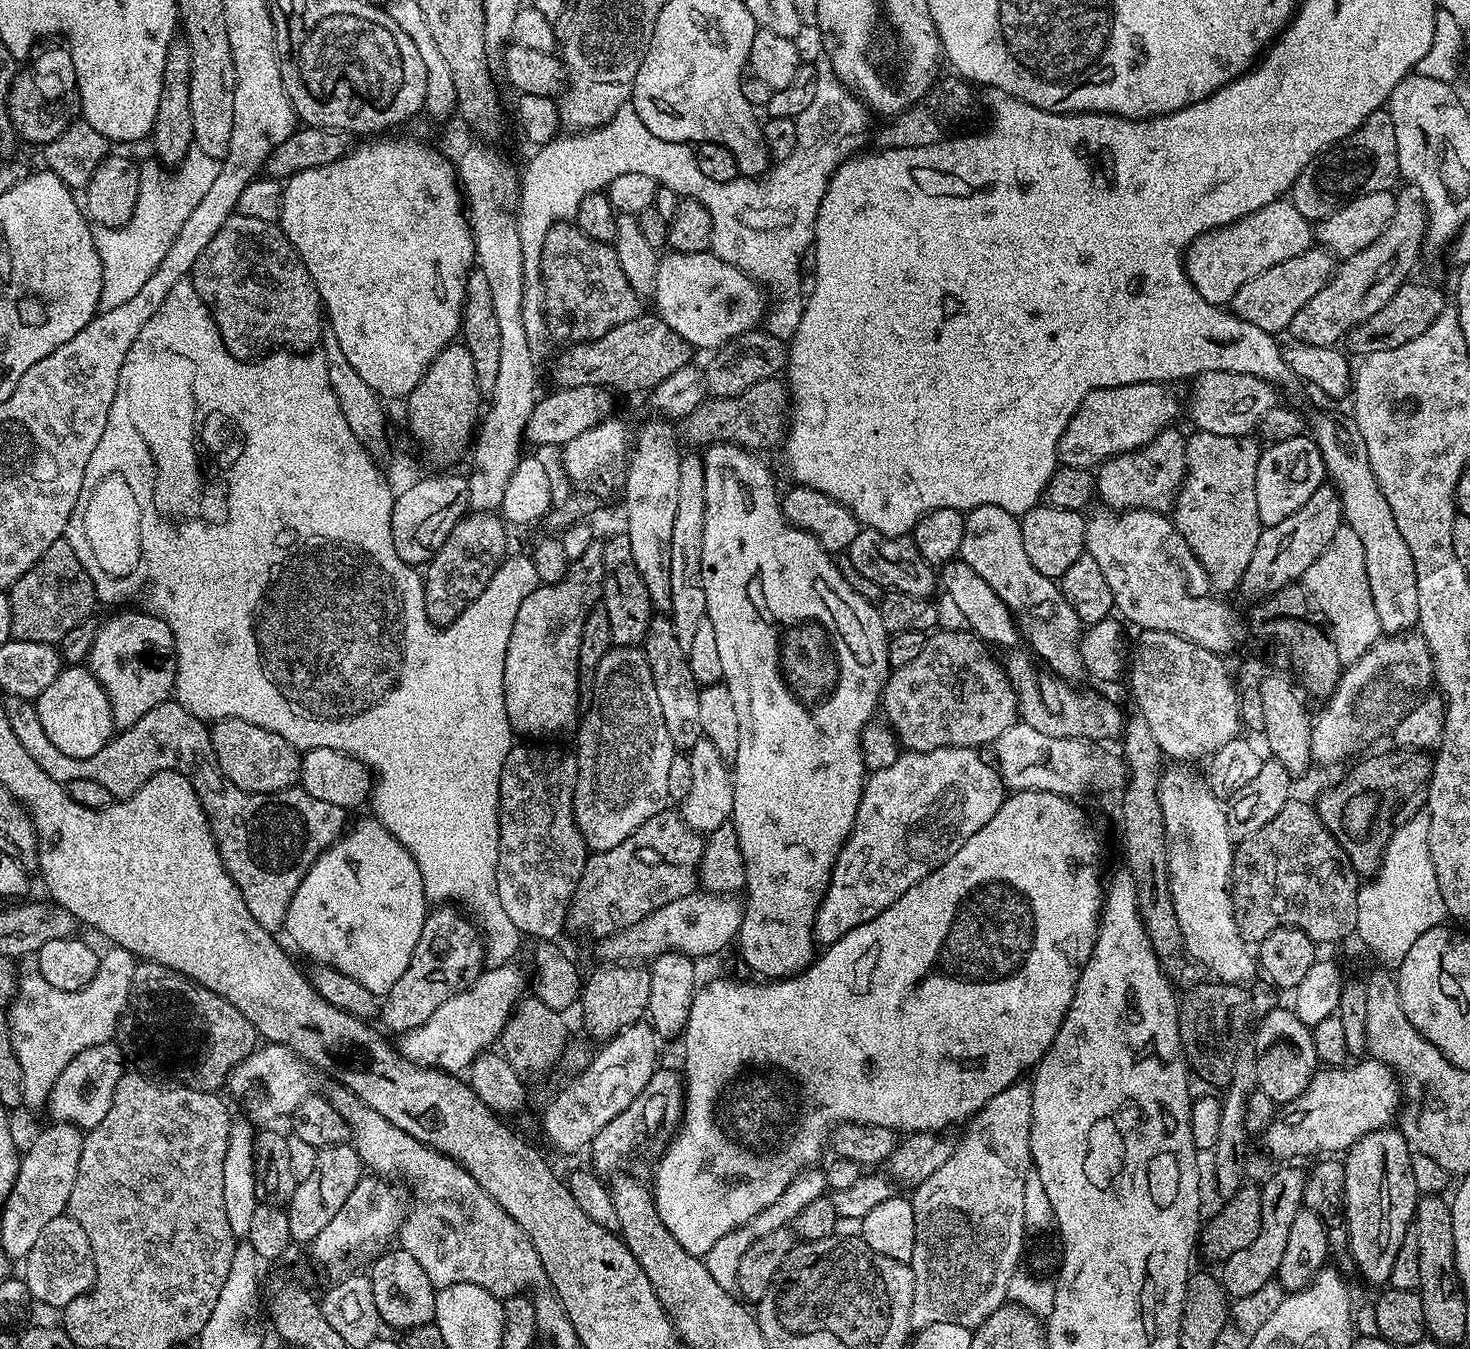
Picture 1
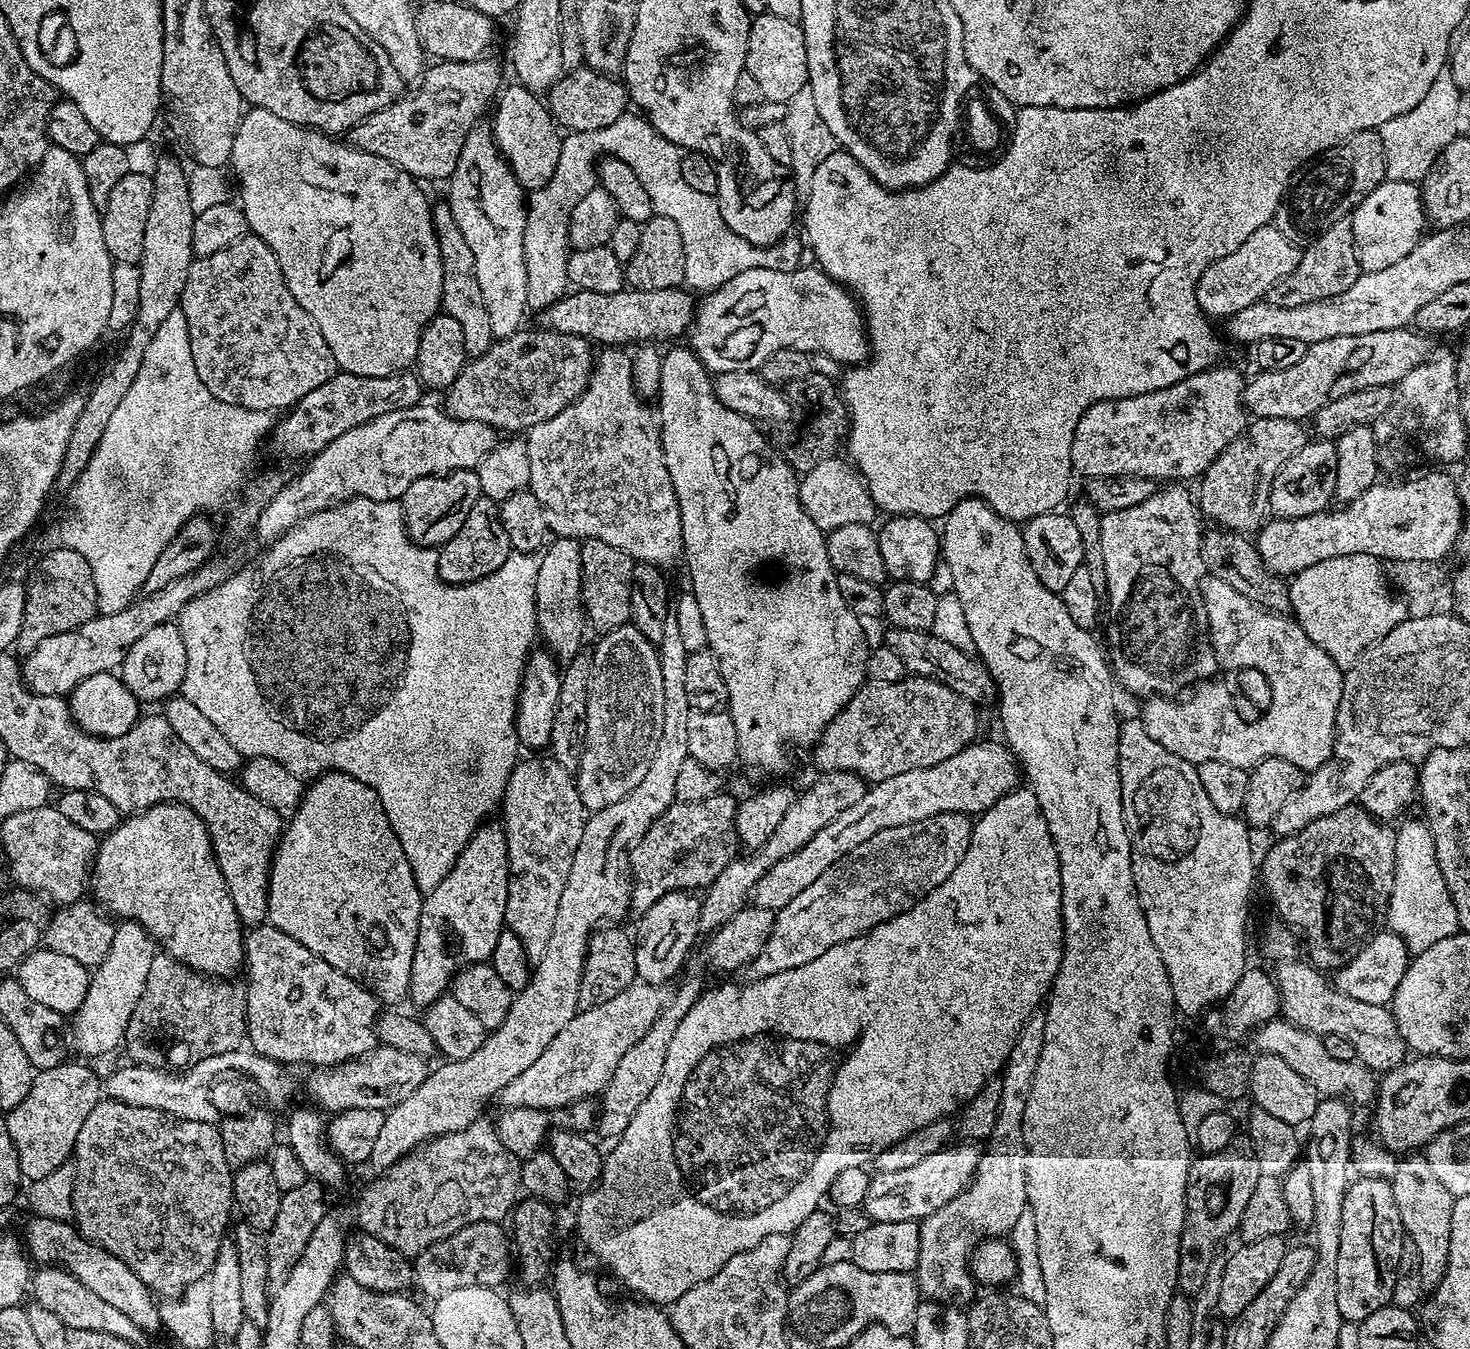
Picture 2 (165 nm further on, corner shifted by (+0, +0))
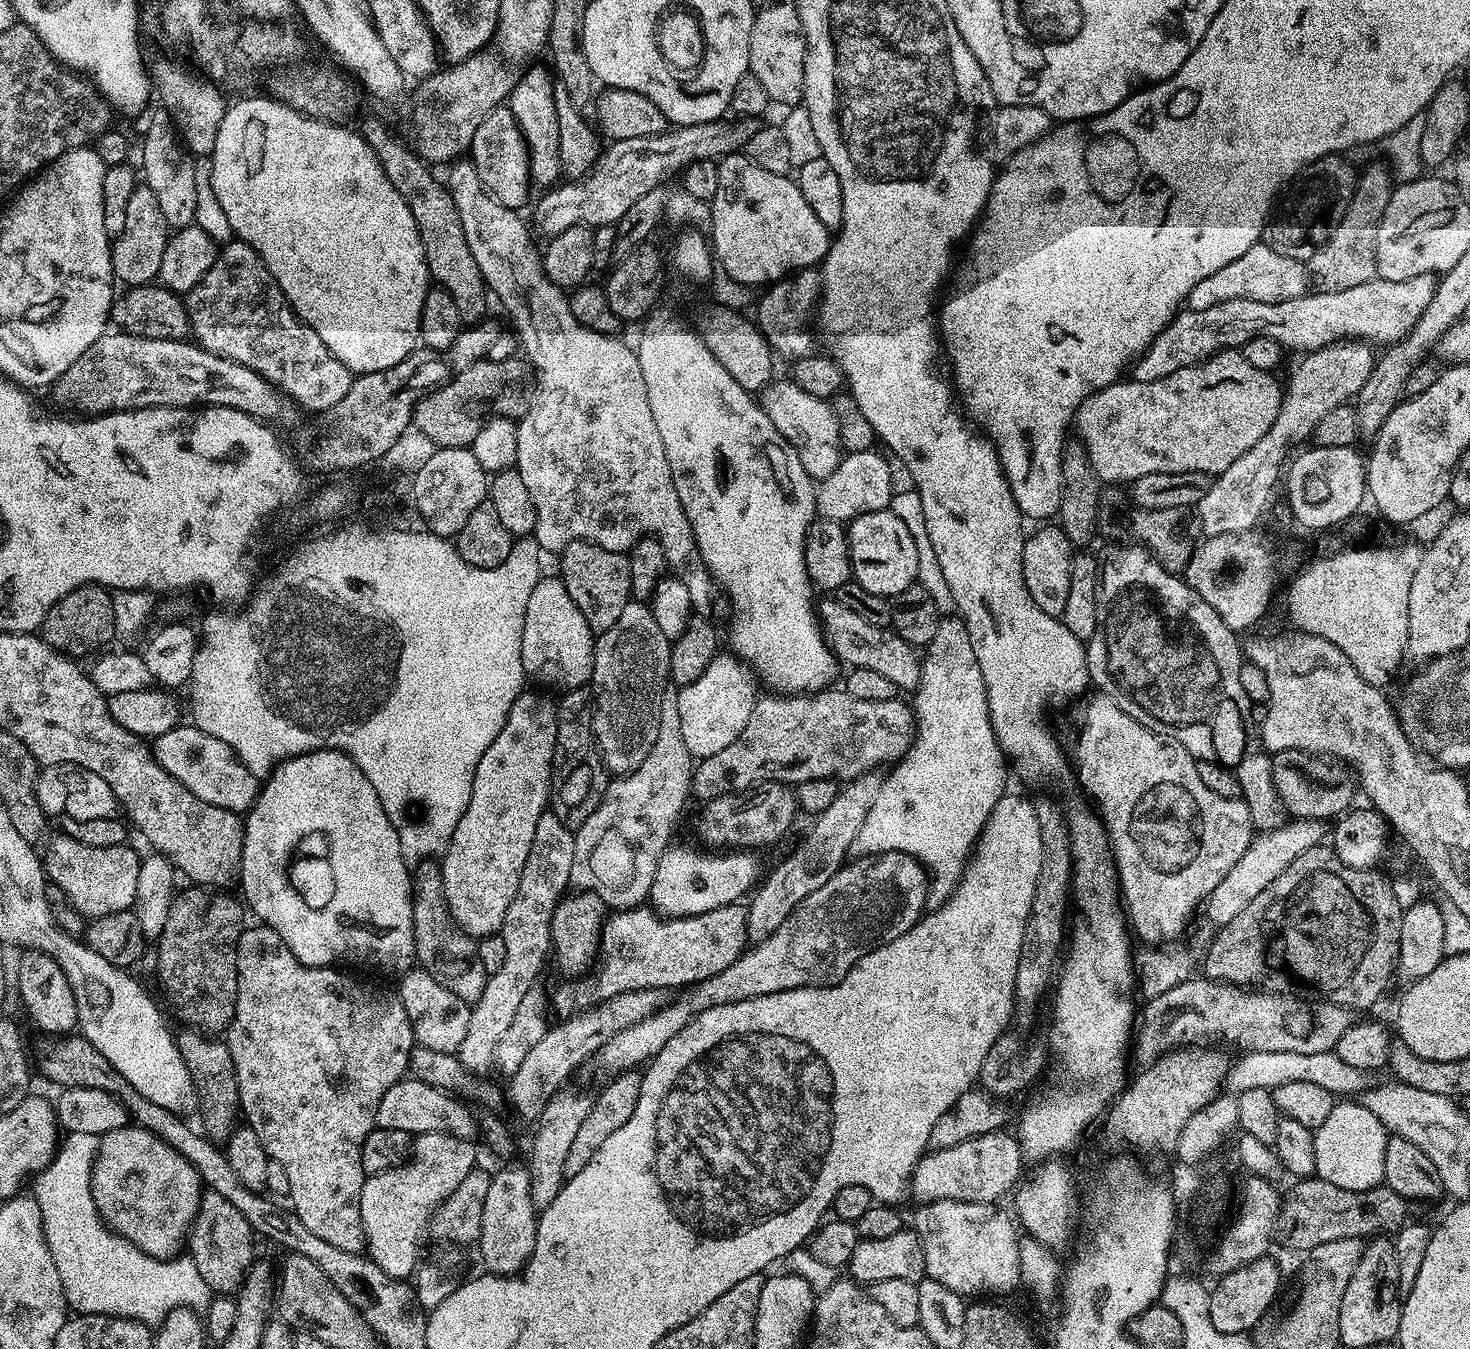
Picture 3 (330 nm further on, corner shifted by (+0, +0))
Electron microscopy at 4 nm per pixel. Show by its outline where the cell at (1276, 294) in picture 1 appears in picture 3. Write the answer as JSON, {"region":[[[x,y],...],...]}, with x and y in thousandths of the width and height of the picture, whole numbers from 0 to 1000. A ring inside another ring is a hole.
{"region":[[[933,122],[928,128],[924,128],[921,136],[920,148],[918,148],[912,167],[906,171],[901,181],[898,182],[888,193],[888,201],[893,214],[899,216],[912,216],[927,209],[937,207],[936,177],[940,159],[947,146],[948,131],[941,122]]]}

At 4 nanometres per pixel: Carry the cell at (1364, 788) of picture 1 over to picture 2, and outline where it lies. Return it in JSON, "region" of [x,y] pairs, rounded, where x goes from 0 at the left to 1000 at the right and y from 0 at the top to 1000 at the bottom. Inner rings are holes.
{"region":[[[920,597],[910,600],[907,603],[902,603],[894,609],[891,609],[891,612],[883,615],[879,620],[869,622],[867,624],[869,626],[860,635],[860,641],[858,640],[856,643],[859,652],[860,649],[860,661],[863,663],[863,667],[865,669],[866,675],[874,682],[873,684],[877,689],[881,689],[886,695],[886,702],[888,703],[890,702],[890,706],[888,706],[889,711],[899,719],[904,719],[903,718],[910,719],[914,715],[919,713],[920,709],[933,696],[937,689],[942,684],[944,678],[946,663],[948,657],[948,645],[950,644],[950,614],[936,608],[929,599]]]}

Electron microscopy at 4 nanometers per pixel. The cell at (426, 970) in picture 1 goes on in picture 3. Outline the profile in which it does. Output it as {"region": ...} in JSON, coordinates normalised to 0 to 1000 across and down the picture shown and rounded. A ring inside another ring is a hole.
{"region":[[[357,511],[350,523],[347,523],[347,529],[339,547],[333,550],[331,559],[328,559],[325,565],[325,571],[322,571],[322,583],[317,603],[314,603],[312,612],[309,612],[309,618],[299,638],[305,674],[310,681],[310,686],[318,694],[329,695],[338,693],[344,681],[344,675],[347,675],[347,669],[350,669],[350,663],[352,663],[352,654],[355,651],[358,636],[361,636],[361,627],[363,627],[366,606],[371,604],[374,596],[376,560],[379,544],[378,522],[365,513]]]}

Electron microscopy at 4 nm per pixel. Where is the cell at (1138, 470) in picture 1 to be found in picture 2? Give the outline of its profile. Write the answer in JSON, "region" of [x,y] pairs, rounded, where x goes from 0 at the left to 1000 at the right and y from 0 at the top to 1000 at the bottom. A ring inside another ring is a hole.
{"region":[[[795,358],[780,369],[780,372],[774,372],[774,375],[769,378],[752,380],[748,384],[752,421],[752,431],[750,434],[752,443],[752,460],[754,457],[750,471],[752,486],[759,506],[776,517],[798,514],[800,507],[810,509],[827,502],[827,498],[829,498],[827,486],[820,471],[822,453],[818,438],[820,422],[816,412],[818,383],[812,365],[810,368],[805,362],[807,361],[805,358]]]}

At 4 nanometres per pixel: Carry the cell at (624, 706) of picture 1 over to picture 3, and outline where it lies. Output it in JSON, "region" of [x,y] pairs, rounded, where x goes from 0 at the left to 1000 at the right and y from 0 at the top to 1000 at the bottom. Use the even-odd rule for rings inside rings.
{"region":[[[428,446],[426,452],[423,452],[423,458],[415,464],[415,467],[407,469],[405,472],[403,482],[403,498],[401,505],[404,524],[403,526],[403,543],[405,545],[405,552],[411,562],[411,568],[416,574],[431,572],[442,559],[445,550],[448,547],[449,537],[449,524],[450,514],[456,509],[454,491],[457,479],[448,467],[448,461],[445,461],[444,451],[438,446]]]}

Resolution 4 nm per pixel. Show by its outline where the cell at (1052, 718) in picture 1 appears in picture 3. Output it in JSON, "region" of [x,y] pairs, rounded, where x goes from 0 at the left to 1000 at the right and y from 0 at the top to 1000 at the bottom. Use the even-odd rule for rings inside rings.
{"region":[[[561,443],[563,445],[557,446],[556,459],[558,465],[563,474],[563,480],[569,485],[569,489],[572,493],[577,492],[578,496],[588,495],[589,497],[597,497],[597,500],[605,503],[610,511],[622,511],[626,509],[627,503],[627,489],[623,487],[624,481],[620,477],[617,477],[610,468],[607,468],[606,465],[598,466],[589,461],[589,458],[586,458],[581,455],[581,452],[573,449],[567,443]]]}

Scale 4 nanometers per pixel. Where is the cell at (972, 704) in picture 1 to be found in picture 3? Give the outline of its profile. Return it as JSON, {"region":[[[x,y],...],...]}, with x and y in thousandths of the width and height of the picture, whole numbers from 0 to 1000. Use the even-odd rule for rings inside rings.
{"region":[[[559,511],[552,514],[518,515],[516,518],[515,518],[513,526],[510,526],[510,535],[507,535],[507,541],[505,541],[505,544],[502,544],[502,547],[499,547],[499,550],[497,550],[497,553],[494,553],[492,556],[488,556],[488,559],[483,559],[482,560],[478,561],[478,563],[473,567],[471,573],[470,589],[473,591],[473,592],[474,590],[476,595],[481,595],[489,590],[508,588],[510,586],[514,585],[520,580],[530,580],[537,583],[544,583],[548,581],[550,578],[565,578],[567,577],[571,577],[572,579],[576,580],[582,577],[583,575],[587,575],[588,572],[599,571],[601,566],[607,568],[615,563],[615,560],[620,555],[620,549],[623,544],[623,535],[621,526],[618,524],[618,523],[617,525],[614,520],[614,518],[610,517],[608,519],[603,519],[603,520],[586,520],[586,517],[581,517],[576,511],[571,511],[571,513],[566,512],[567,511]]]}

